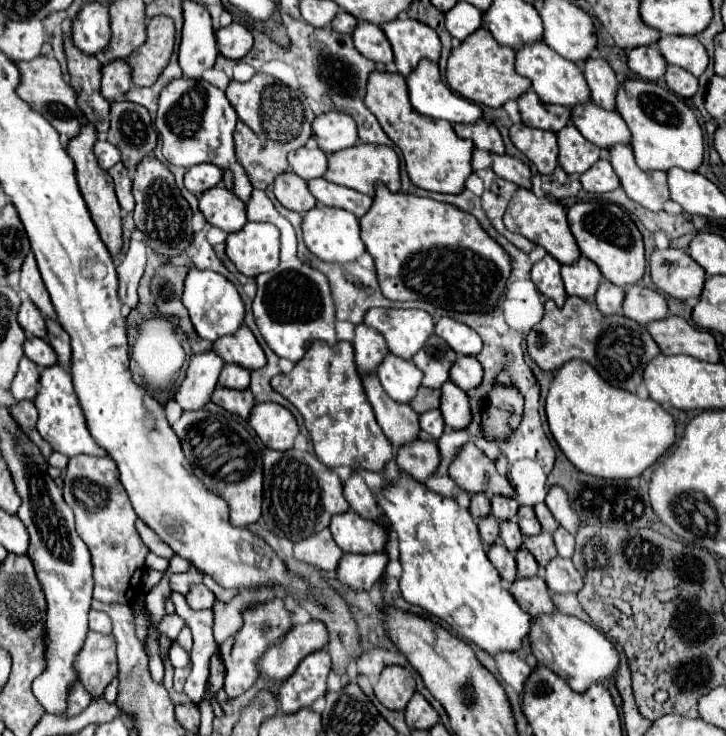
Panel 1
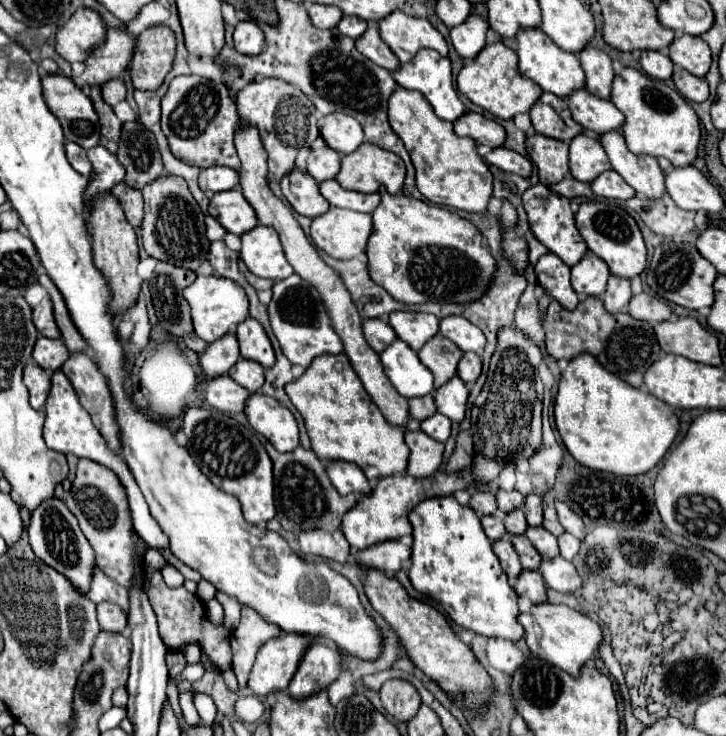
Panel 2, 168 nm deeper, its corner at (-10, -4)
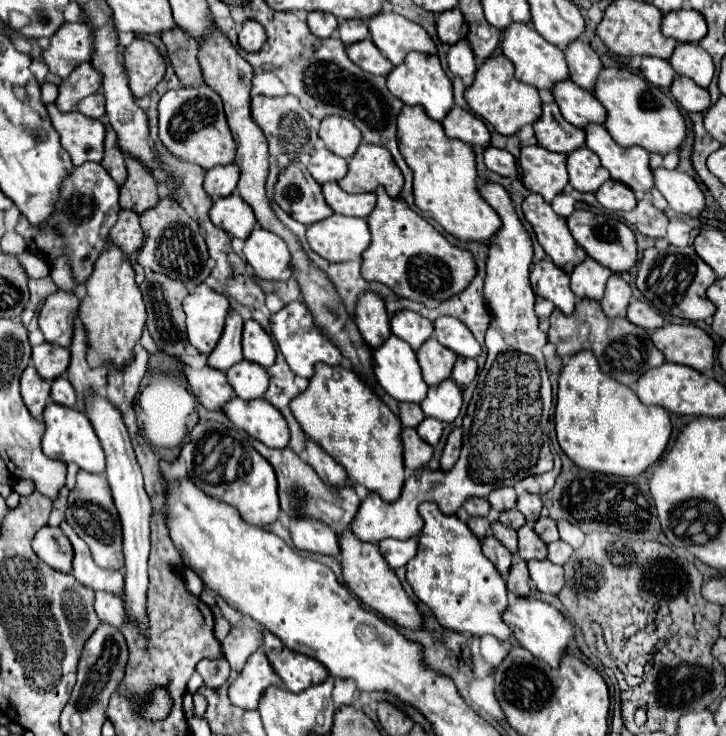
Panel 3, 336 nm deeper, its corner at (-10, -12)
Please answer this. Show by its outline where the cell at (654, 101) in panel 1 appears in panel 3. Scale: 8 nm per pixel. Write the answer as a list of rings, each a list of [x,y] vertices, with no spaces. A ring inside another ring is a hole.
[[[604,68],[598,76],[598,88],[594,90],[594,96],[608,112],[606,130],[622,148],[640,146],[650,154],[666,156],[676,152],[686,140],[686,122],[676,102],[638,74],[632,74],[624,68]]]

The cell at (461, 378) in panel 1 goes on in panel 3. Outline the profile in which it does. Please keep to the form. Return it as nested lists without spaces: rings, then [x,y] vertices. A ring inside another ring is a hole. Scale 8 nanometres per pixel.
[[[458,358],[454,364],[454,370],[452,370],[452,380],[460,388],[464,388],[476,378],[476,370],[478,370],[478,364],[474,358]]]

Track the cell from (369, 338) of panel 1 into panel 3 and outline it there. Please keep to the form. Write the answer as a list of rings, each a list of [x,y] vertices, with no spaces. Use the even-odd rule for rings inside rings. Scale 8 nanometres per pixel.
[[[366,292],[356,304],[356,326],[370,348],[380,348],[390,338],[390,320],[384,302],[374,294]]]

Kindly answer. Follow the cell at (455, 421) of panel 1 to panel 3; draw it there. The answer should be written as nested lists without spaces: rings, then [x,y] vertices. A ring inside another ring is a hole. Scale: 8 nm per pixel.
[[[444,380],[442,384],[428,390],[428,396],[422,400],[420,406],[426,416],[450,424],[460,414],[462,390],[452,380]]]

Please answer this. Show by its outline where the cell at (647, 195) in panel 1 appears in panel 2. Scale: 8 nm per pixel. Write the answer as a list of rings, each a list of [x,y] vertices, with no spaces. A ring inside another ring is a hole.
[[[606,132],[600,144],[608,154],[612,168],[638,192],[648,198],[660,198],[666,192],[664,174],[652,156],[634,156],[620,132]]]

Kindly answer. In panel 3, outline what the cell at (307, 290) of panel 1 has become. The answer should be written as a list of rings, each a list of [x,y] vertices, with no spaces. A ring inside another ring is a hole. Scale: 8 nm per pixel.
[[[290,302],[280,312],[272,314],[270,328],[272,328],[272,334],[278,342],[278,346],[280,346],[280,352],[284,354],[288,366],[292,368],[292,372],[296,376],[310,378],[314,374],[316,362],[326,362],[330,366],[336,366],[342,362],[340,350],[334,344],[330,344],[322,334],[318,334],[318,328],[312,322],[312,314],[304,302]]]

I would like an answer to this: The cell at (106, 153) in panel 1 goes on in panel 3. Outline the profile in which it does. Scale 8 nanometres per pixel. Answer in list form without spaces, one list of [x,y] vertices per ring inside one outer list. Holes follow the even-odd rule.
[[[86,162],[86,164],[78,166],[78,168],[74,168],[74,172],[64,180],[64,184],[60,188],[60,200],[56,204],[56,212],[54,212],[52,220],[48,222],[48,230],[46,232],[40,232],[32,224],[28,224],[24,216],[20,218],[16,230],[18,230],[18,234],[22,234],[26,238],[28,250],[32,252],[32,246],[34,246],[36,254],[40,254],[48,264],[66,246],[66,252],[70,256],[70,264],[72,264],[74,278],[82,284],[92,274],[94,262],[96,262],[98,254],[108,244],[108,232],[114,226],[116,214],[120,210],[118,194],[120,194],[118,184],[102,168],[102,164],[98,164],[98,162]],[[52,228],[60,228],[62,236],[58,236],[56,232],[52,232]]]

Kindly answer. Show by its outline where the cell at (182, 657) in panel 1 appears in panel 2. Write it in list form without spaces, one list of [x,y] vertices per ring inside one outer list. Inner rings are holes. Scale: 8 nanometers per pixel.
[[[168,652],[166,662],[168,662],[168,668],[170,668],[170,676],[180,674],[184,670],[184,666],[186,666],[186,658],[184,658],[182,652]]]

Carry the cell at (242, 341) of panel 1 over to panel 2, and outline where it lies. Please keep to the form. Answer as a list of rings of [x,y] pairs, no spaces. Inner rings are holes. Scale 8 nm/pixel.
[[[248,316],[246,320],[242,320],[242,324],[238,324],[236,334],[238,334],[242,358],[254,360],[254,362],[262,364],[264,368],[270,368],[274,364],[276,358],[274,358],[270,338],[258,320]]]

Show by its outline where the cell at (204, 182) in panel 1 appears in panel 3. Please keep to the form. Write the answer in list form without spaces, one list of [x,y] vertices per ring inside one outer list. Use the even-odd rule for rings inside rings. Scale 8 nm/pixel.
[[[228,164],[226,168],[212,168],[206,172],[206,178],[204,178],[204,190],[212,200],[230,196],[236,190],[236,184],[238,184],[236,164]]]

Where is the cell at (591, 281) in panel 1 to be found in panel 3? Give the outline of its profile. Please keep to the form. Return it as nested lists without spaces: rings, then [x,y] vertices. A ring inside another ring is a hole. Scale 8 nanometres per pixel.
[[[586,258],[570,274],[570,284],[572,284],[572,290],[578,298],[602,300],[604,286],[610,276],[612,276],[612,272],[608,268],[604,268],[602,264],[598,264],[592,258]]]

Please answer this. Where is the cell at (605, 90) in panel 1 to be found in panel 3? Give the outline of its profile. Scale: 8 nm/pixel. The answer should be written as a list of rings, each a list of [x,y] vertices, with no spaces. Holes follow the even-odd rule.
[[[576,40],[570,48],[566,48],[566,62],[570,68],[570,80],[582,90],[594,92],[598,74],[604,68],[598,54],[588,44]]]

